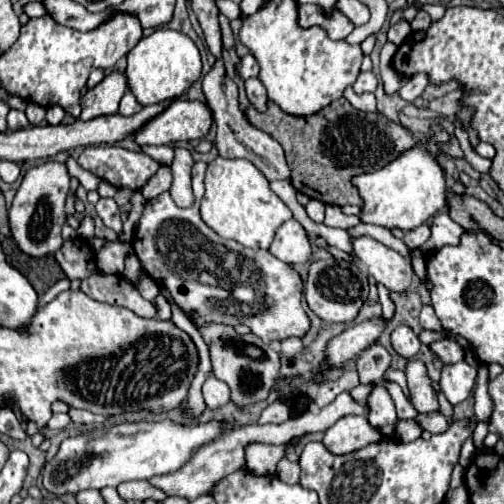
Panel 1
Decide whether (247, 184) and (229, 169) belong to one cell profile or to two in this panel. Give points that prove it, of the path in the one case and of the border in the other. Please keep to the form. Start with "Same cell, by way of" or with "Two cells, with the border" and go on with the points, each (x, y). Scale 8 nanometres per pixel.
Same cell, by way of (236, 178)

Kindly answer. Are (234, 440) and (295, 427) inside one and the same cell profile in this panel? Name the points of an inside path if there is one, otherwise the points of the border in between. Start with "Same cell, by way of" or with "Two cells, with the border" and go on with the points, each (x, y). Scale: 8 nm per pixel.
Same cell, by way of (263, 433)

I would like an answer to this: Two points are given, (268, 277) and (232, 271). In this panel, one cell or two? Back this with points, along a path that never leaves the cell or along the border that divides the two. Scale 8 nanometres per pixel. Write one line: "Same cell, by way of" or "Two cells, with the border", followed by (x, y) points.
Same cell, by way of (249, 281)

